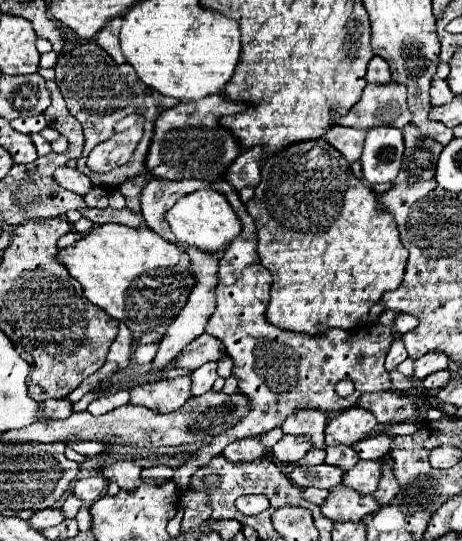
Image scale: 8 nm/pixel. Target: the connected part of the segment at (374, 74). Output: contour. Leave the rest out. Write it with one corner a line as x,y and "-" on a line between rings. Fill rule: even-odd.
373,56
369,66
367,66
367,82
375,82
375,84
389,84
391,82
391,72
385,60
381,60
381,56

